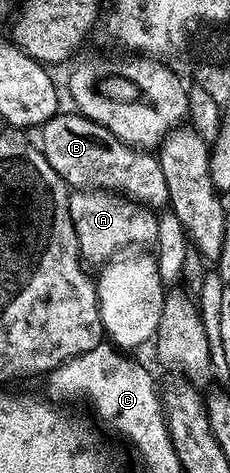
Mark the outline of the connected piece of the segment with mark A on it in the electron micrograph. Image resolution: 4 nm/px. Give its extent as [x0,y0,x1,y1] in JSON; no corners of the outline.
[68,190,158,266]

